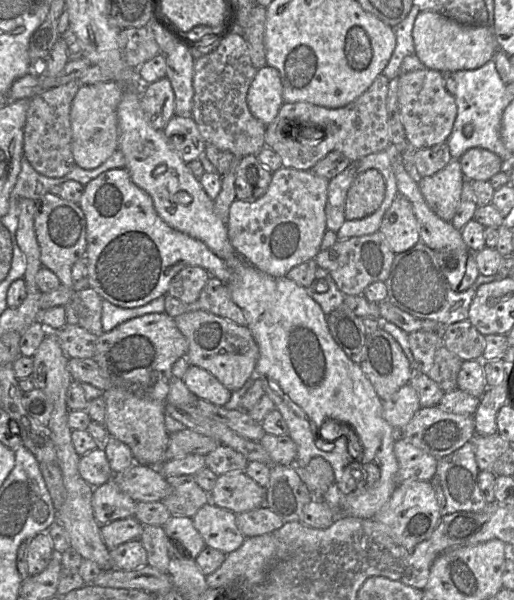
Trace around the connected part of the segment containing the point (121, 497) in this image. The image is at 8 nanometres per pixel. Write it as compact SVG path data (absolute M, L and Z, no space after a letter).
M111 479L93 488L92 508L99 525L134 516L137 502Z

